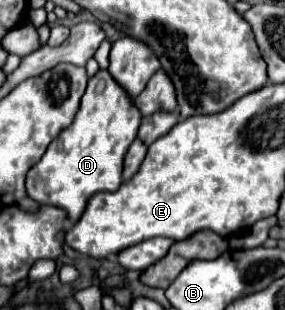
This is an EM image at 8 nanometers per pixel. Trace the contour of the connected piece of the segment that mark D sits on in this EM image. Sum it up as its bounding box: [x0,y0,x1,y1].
[27,70,141,224]

